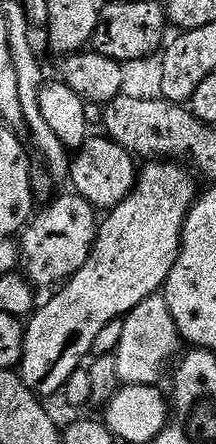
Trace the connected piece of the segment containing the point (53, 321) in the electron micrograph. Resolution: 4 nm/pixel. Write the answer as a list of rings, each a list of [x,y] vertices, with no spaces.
[[[176,161],[145,162],[136,176],[132,192],[117,207],[111,208],[105,219],[103,216],[96,232],[96,244],[86,265],[82,265],[82,269],[78,269],[78,273],[55,292],[57,295],[45,307],[43,304],[27,320],[18,374],[36,396],[47,397],[55,391],[56,394],[63,392],[67,380],[82,367],[83,359],[91,356],[91,346],[98,333],[102,333],[102,329],[115,319],[124,319],[142,301],[163,288],[170,277],[170,269],[174,269],[174,261],[180,256],[180,235],[184,232],[188,211],[198,198],[191,174],[193,172],[187,166]]]

